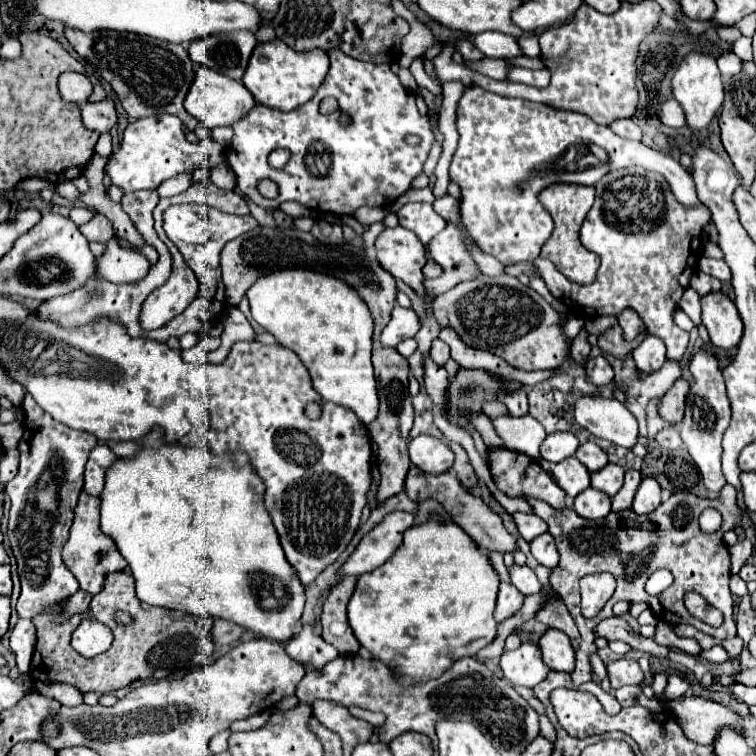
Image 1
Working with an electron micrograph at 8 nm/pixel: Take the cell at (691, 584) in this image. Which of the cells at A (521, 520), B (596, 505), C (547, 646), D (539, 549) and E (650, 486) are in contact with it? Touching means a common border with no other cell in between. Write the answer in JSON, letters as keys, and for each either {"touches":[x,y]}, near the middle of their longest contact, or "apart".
{"A":{"touches":[542,518]},"B":{"touches":[589,518]},"C":{"touches":[575,661]},"D":{"touches":[556,549]},"E":{"touches":[647,513]}}

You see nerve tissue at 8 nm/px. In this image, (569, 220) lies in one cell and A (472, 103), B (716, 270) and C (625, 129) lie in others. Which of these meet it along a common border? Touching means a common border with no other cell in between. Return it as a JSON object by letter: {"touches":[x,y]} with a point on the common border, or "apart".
{"A":{"touches":[549,212]},"B":"apart","C":"apart"}

